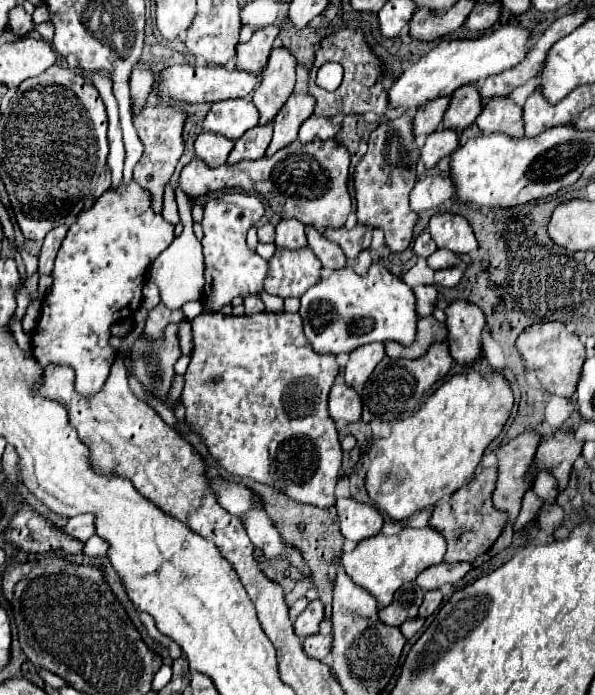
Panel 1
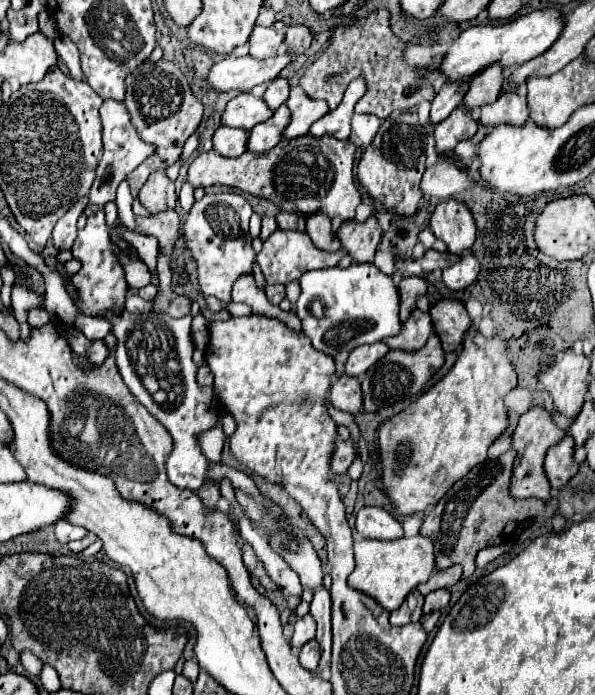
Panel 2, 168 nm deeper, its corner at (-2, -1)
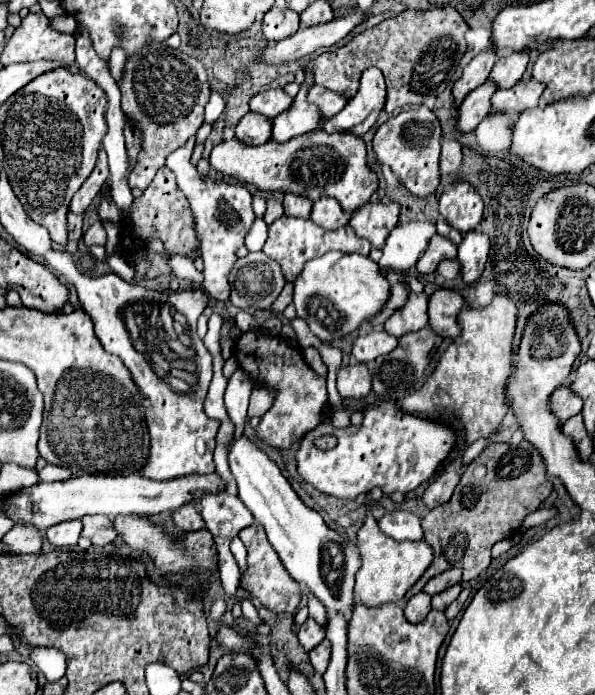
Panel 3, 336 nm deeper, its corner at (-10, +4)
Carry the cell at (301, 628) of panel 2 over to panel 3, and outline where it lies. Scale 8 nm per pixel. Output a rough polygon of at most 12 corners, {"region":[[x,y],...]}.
{"region":[[312,617],[298,631],[298,641],[312,651],[324,637]]}

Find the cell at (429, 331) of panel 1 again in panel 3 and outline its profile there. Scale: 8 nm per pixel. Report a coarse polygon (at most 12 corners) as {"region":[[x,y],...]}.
{"region":[[410,293],[384,329],[394,337],[428,325],[428,295]]}

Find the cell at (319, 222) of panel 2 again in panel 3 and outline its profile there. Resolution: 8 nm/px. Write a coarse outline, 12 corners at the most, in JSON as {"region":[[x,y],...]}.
{"region":[[332,197],[314,201],[310,219],[324,229],[338,229],[348,219]]}

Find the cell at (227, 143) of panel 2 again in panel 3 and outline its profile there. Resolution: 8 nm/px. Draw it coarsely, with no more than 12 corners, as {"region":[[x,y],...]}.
{"region":[[246,113],[236,137],[246,145],[262,145],[272,135],[272,121]]}

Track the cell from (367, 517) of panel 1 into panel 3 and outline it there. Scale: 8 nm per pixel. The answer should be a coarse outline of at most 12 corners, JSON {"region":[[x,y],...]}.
{"region":[[394,511],[378,521],[382,533],[396,541],[420,541],[420,519]]}

